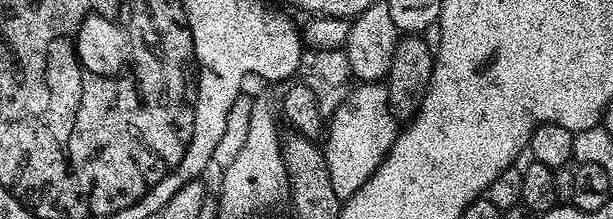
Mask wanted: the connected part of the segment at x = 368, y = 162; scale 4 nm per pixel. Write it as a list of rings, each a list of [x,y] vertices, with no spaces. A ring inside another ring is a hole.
[[[364,82],[350,92],[343,104],[330,116],[323,142],[323,154],[333,191],[341,200],[351,198],[383,162],[399,133],[399,123],[391,111],[386,86]]]

